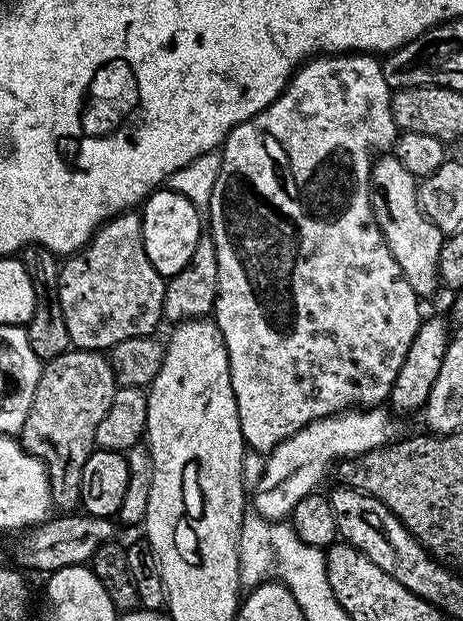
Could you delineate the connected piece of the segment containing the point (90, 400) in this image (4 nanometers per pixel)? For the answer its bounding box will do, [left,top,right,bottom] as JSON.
[20,348,116,512]

